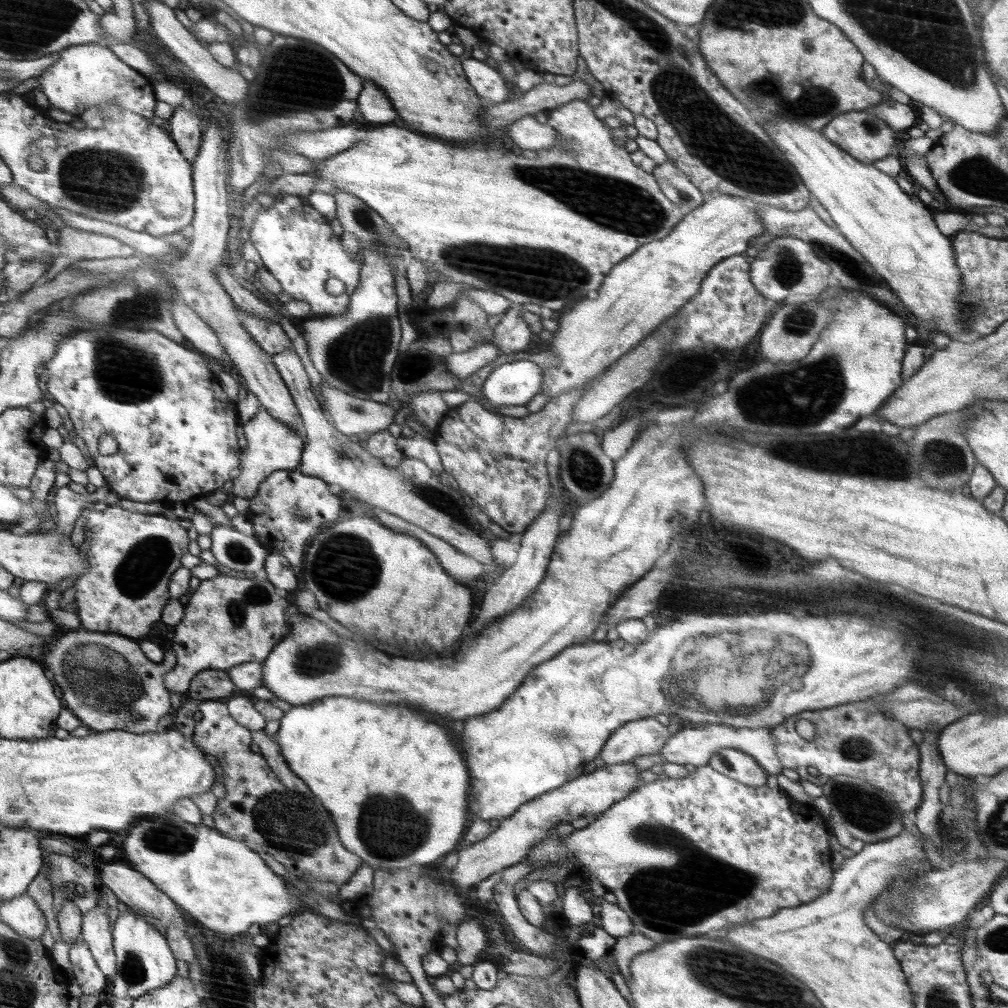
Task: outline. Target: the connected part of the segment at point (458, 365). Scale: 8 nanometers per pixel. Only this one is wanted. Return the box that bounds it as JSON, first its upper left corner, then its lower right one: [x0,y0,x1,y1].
[444,341,500,379]

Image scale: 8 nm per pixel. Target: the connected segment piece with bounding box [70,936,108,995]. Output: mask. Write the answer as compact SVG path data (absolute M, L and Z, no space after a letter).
M83 936L73 944L70 959L83 994L99 995L108 986L107 974L100 968L90 944Z

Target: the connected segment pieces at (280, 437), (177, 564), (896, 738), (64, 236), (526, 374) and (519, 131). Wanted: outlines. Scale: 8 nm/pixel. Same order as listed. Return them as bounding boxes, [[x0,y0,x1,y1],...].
[[230,409,306,499],[76,502,191,639],[770,697,923,814],[37,225,138,286],[481,355,542,407],[507,114,558,151]]

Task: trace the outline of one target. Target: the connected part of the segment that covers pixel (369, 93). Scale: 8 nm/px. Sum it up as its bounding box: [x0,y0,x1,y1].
[359,80,398,122]

